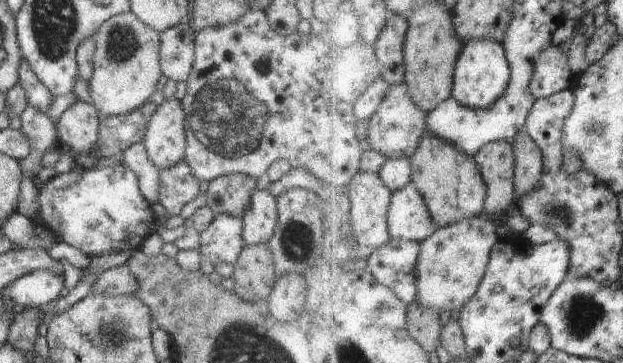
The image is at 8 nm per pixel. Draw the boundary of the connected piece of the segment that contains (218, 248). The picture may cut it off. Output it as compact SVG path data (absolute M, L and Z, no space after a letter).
M228 214L215 215L210 226L200 233L200 248L197 250L206 269L220 262L233 265L238 260L240 251L245 247L242 227L240 218Z

